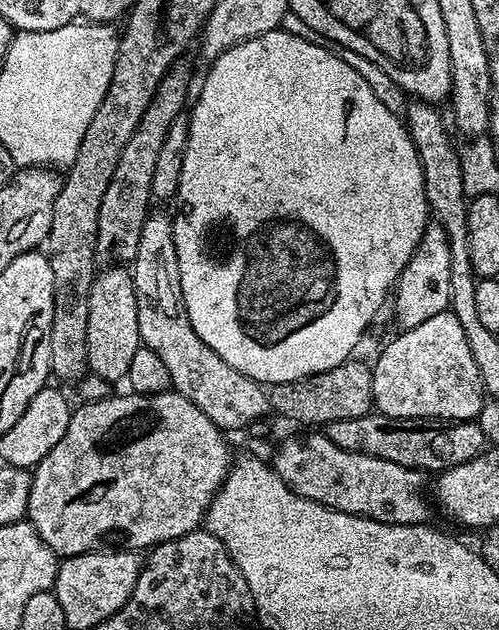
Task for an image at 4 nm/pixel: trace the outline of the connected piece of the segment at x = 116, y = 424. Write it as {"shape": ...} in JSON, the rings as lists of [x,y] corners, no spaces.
{"shape":[[[174,391],[165,393],[126,392],[121,394],[120,397],[112,395],[100,401],[89,401],[80,404],[80,409],[78,407],[72,412],[69,427],[66,428],[61,441],[33,469],[26,520],[31,522],[31,526],[35,528],[37,535],[41,535],[41,539],[45,539],[45,543],[49,543],[49,547],[59,554],[60,558],[76,557],[79,553],[94,550],[98,546],[95,544],[102,537],[107,537],[110,533],[115,532],[119,532],[128,541],[124,542],[135,551],[147,551],[161,544],[162,541],[177,539],[181,535],[193,532],[204,524],[207,508],[211,506],[212,499],[215,498],[217,491],[223,486],[223,480],[227,478],[227,473],[233,464],[231,449],[227,446],[226,439],[223,438],[226,437],[224,430],[217,428],[213,419],[209,419],[209,415],[205,415],[205,411],[201,411],[201,407],[197,407],[192,401],[185,399],[180,393]]]}

